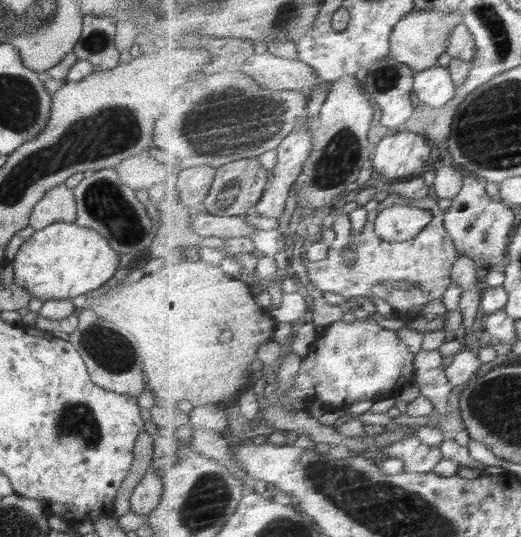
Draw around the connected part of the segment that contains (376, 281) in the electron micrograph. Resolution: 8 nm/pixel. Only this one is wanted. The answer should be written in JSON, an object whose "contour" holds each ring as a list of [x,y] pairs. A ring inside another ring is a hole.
{"contour":[[[392,193],[379,203],[378,207],[371,210],[362,233],[352,237],[352,218],[350,213],[339,215],[333,224],[333,230],[337,239],[331,244],[328,258],[320,262],[307,262],[311,284],[318,286],[326,292],[336,292],[347,299],[358,299],[366,302],[375,296],[389,302],[397,316],[411,321],[422,315],[422,308],[427,304],[444,298],[448,288],[452,286],[453,268],[460,260],[461,253],[457,249],[452,236],[445,226],[445,214],[440,204],[432,197],[423,199],[411,199],[400,193]],[[394,205],[414,205],[427,208],[433,212],[433,221],[428,227],[413,240],[404,243],[392,243],[382,239],[376,233],[376,221],[379,214]],[[346,251],[357,252],[358,260],[351,265],[343,255]],[[400,264],[400,268],[398,268]],[[398,270],[400,270],[400,282],[413,282],[410,288],[398,287]]]}

